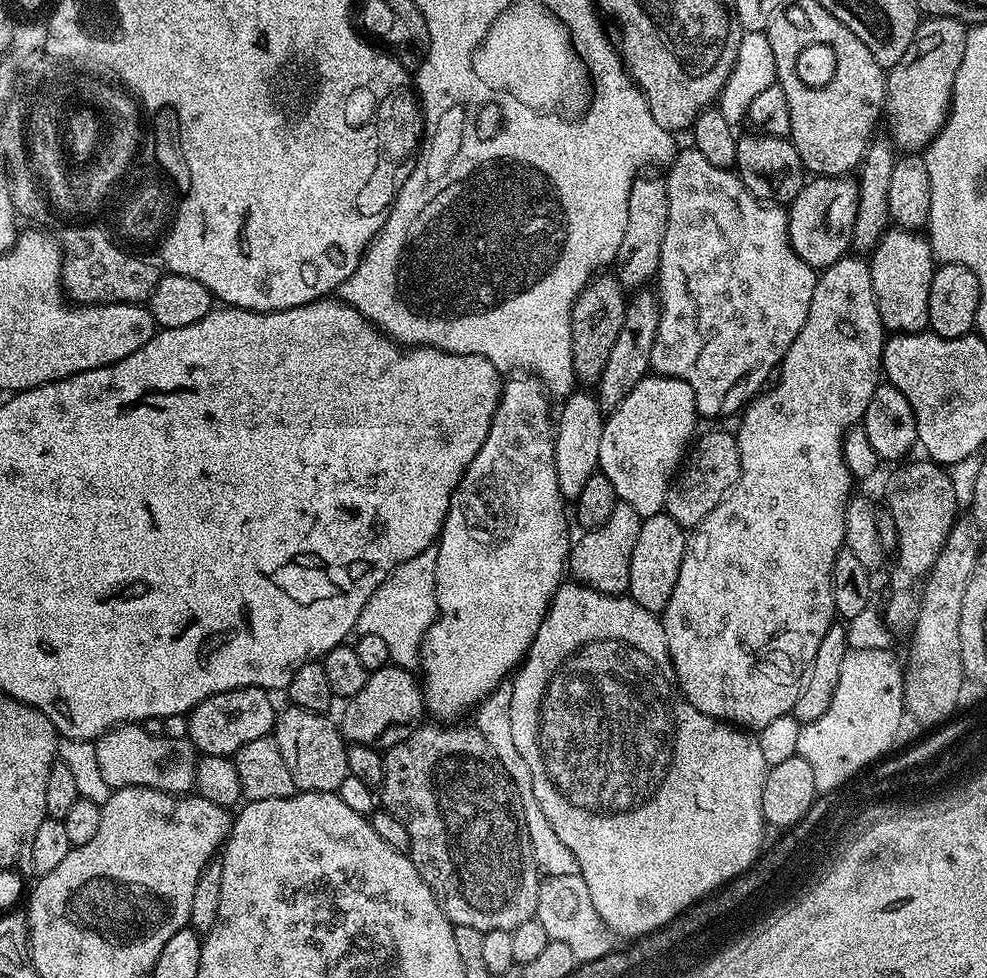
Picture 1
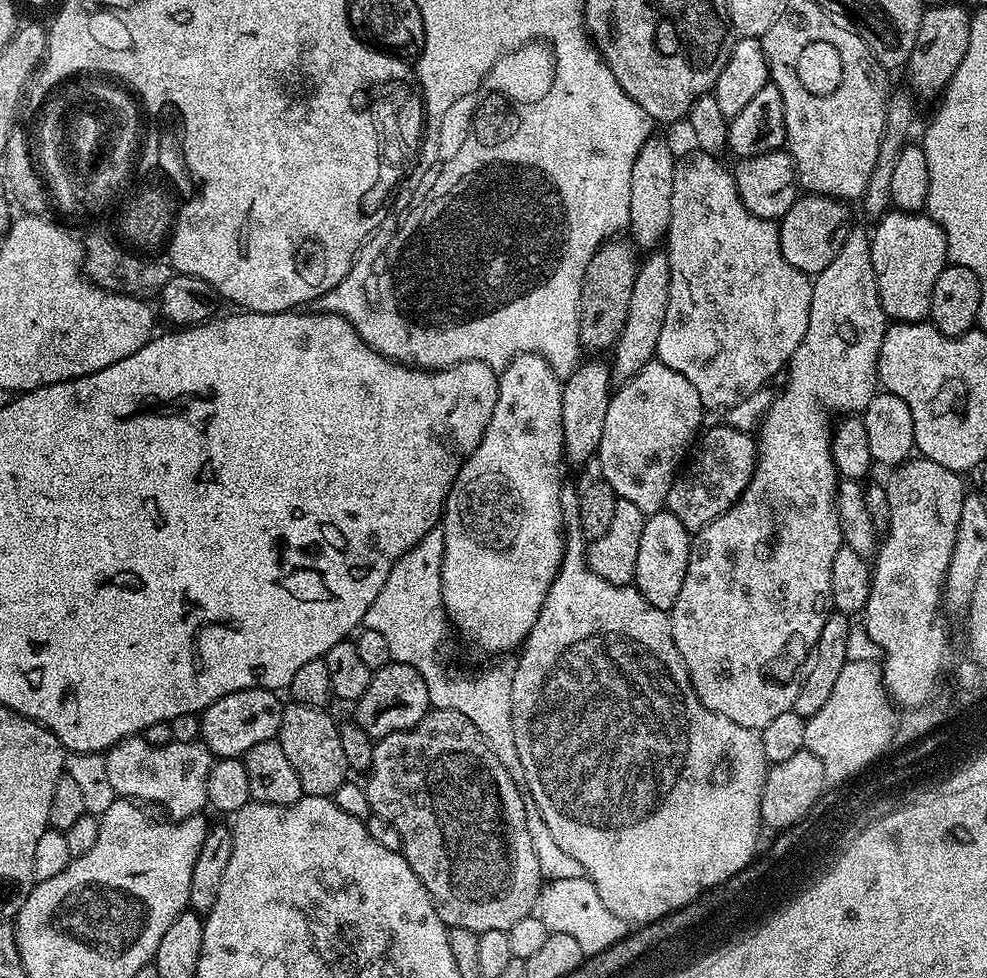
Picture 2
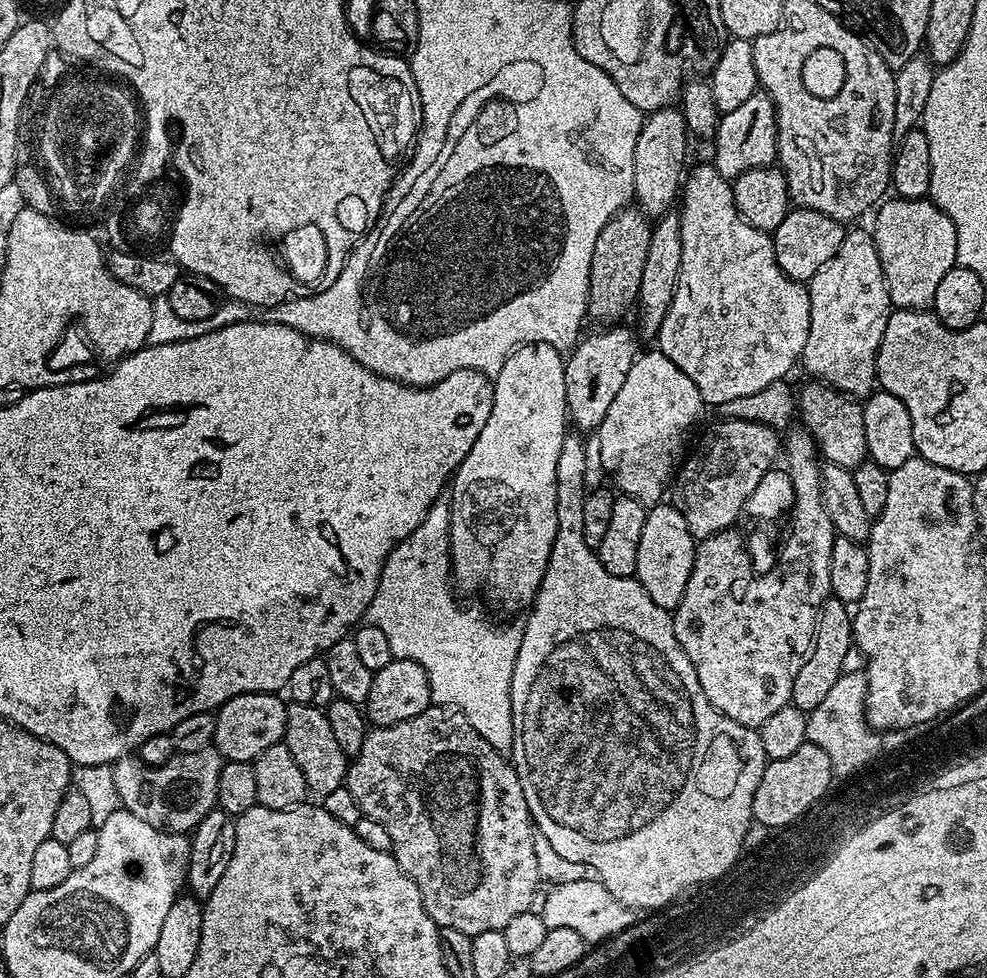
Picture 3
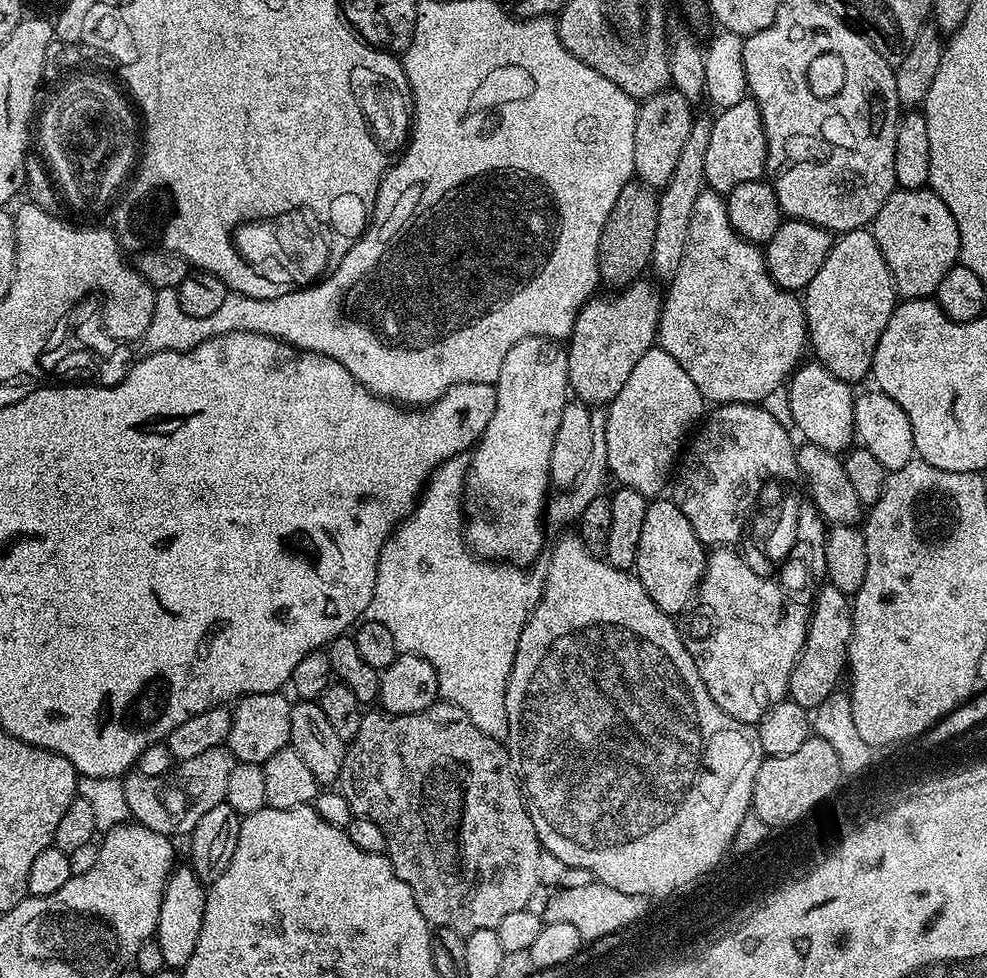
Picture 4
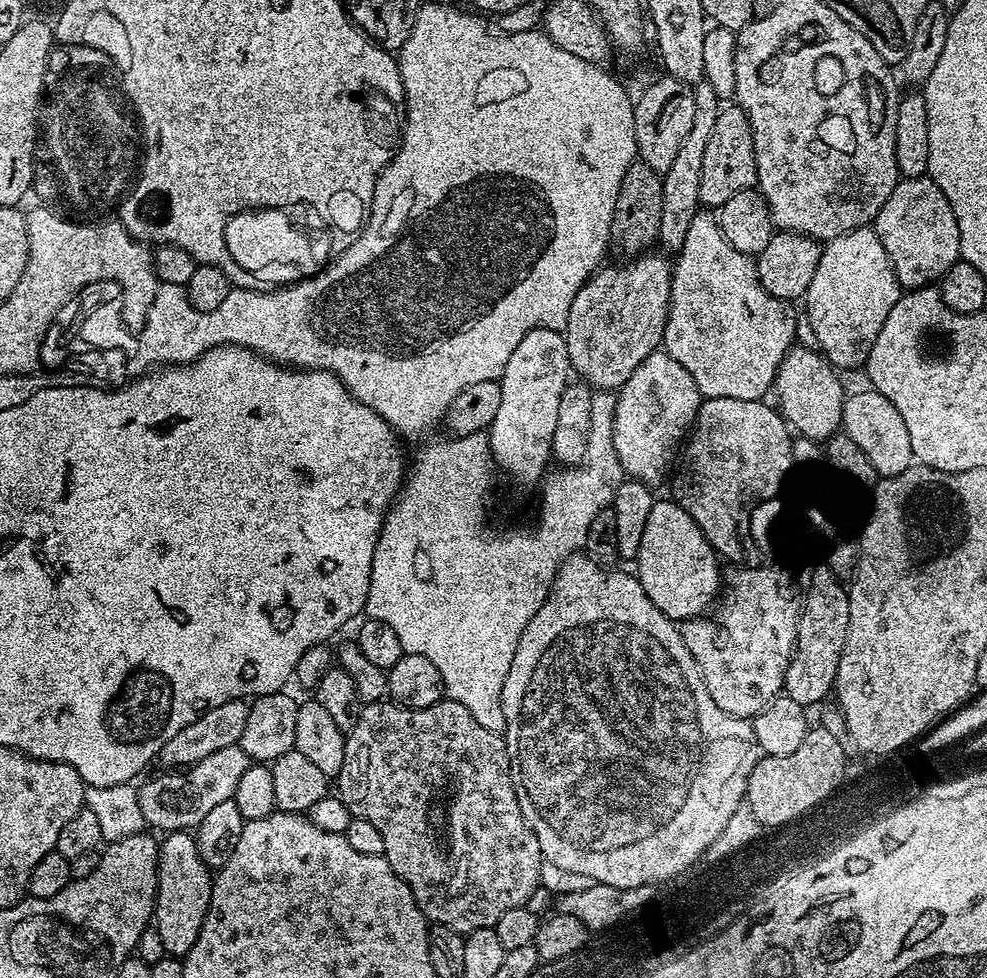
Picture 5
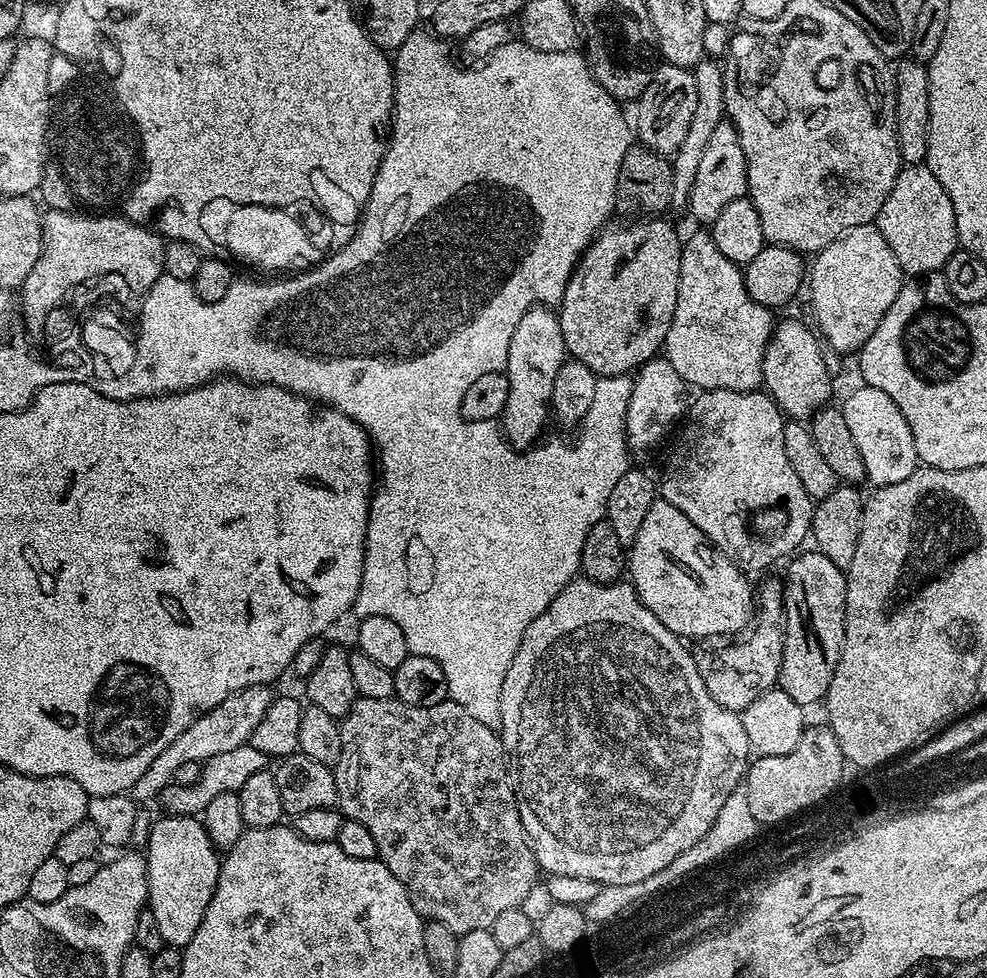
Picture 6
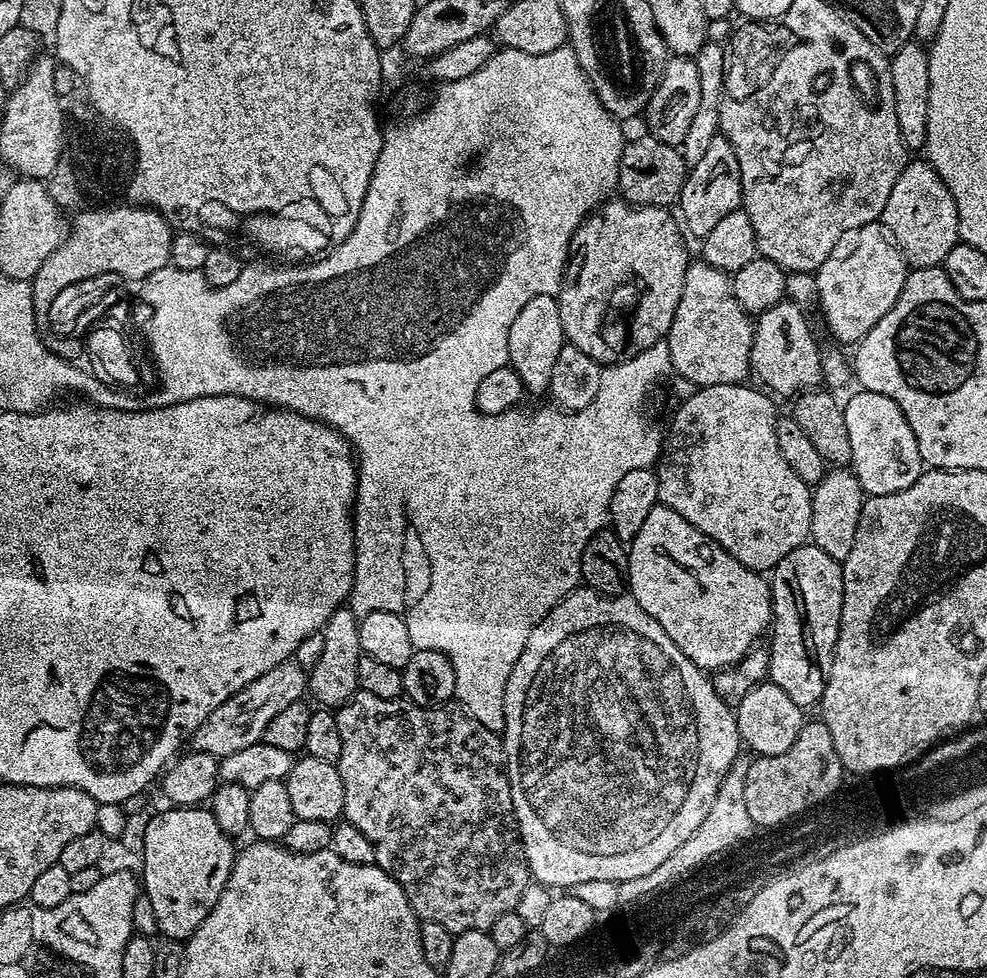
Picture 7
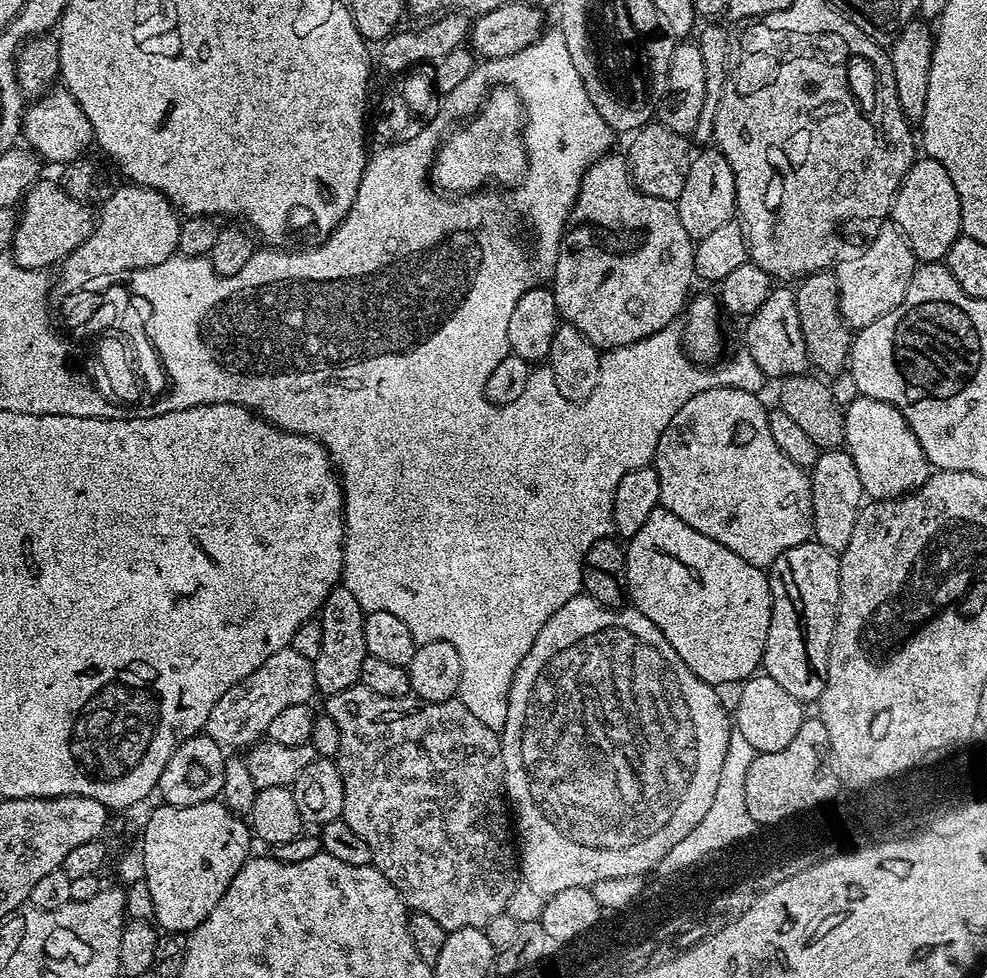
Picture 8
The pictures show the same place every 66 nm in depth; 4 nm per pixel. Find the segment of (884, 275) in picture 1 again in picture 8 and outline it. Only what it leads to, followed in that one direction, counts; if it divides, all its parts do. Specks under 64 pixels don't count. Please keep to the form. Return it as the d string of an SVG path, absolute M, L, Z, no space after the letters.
M929 156L912 161L911 170L904 175L900 189L896 191L890 220L916 255L917 261L943 261L950 246L954 246L962 234L962 210L958 190L954 190L954 182L950 182L950 174L946 174L946 166L942 166L942 162Z

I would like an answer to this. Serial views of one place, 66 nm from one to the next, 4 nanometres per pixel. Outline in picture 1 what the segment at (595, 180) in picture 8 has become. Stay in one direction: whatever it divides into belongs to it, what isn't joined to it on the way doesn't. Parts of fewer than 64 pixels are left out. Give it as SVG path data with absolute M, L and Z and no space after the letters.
M573 391L572 395L561 403L564 405L561 406L560 412L558 408L558 419L554 424L556 430L554 466L558 470L558 490L568 502L575 502L578 494L582 494L582 486L586 486L588 479L597 472L600 466L602 430L606 416L600 410L599 399L588 392L591 391Z

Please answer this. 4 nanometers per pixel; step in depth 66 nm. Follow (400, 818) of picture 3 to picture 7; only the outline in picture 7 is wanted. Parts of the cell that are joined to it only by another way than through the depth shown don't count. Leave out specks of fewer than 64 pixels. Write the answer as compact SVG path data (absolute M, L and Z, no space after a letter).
M357 690L347 702L335 709L338 734L342 734L342 754L338 767L342 774L342 790L346 790L343 819L358 826L358 830L362 830L366 838L370 838L370 846L374 846L375 864L386 870L386 874L390 874L402 886L410 906L421 921L438 922L438 926L446 926L446 930L453 934L470 930L488 932L498 917L517 907L516 903L519 902L524 887L530 884L528 863L524 857L524 843L520 841L520 829L516 827L516 812L512 808L503 739L497 733L486 730L486 726L482 726L482 722L465 712L463 707L452 707L413 704L407 698L377 698L374 694Z

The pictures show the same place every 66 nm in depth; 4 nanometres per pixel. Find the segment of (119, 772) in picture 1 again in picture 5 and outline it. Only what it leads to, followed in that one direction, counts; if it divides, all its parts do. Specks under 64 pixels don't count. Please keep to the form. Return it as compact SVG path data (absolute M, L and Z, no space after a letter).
M239 743L225 746L214 754L202 758L197 764L189 765L186 770L168 770L165 776L156 776L138 788L138 804L142 818L149 829L161 828L161 833L183 832L195 829L197 824L210 814L210 809L232 798L238 790L242 774L254 761L245 754Z

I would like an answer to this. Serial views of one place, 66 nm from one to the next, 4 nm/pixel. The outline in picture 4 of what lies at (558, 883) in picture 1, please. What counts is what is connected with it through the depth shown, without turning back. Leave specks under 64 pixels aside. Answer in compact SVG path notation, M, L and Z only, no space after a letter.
M593 882L590 886L570 886L551 893L542 907L543 919L547 922L567 922L578 929L585 942L602 938L604 935L621 933L649 915L650 908L642 903L641 896L622 894L614 886Z

